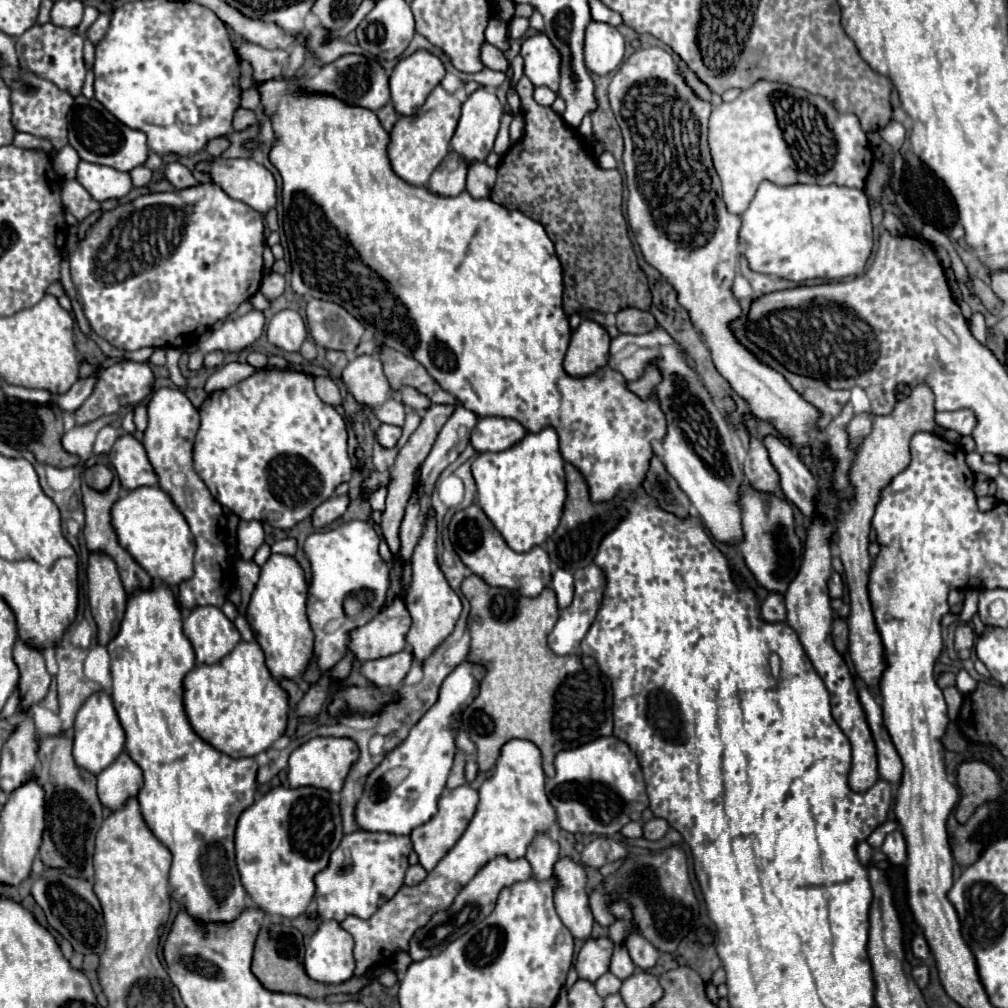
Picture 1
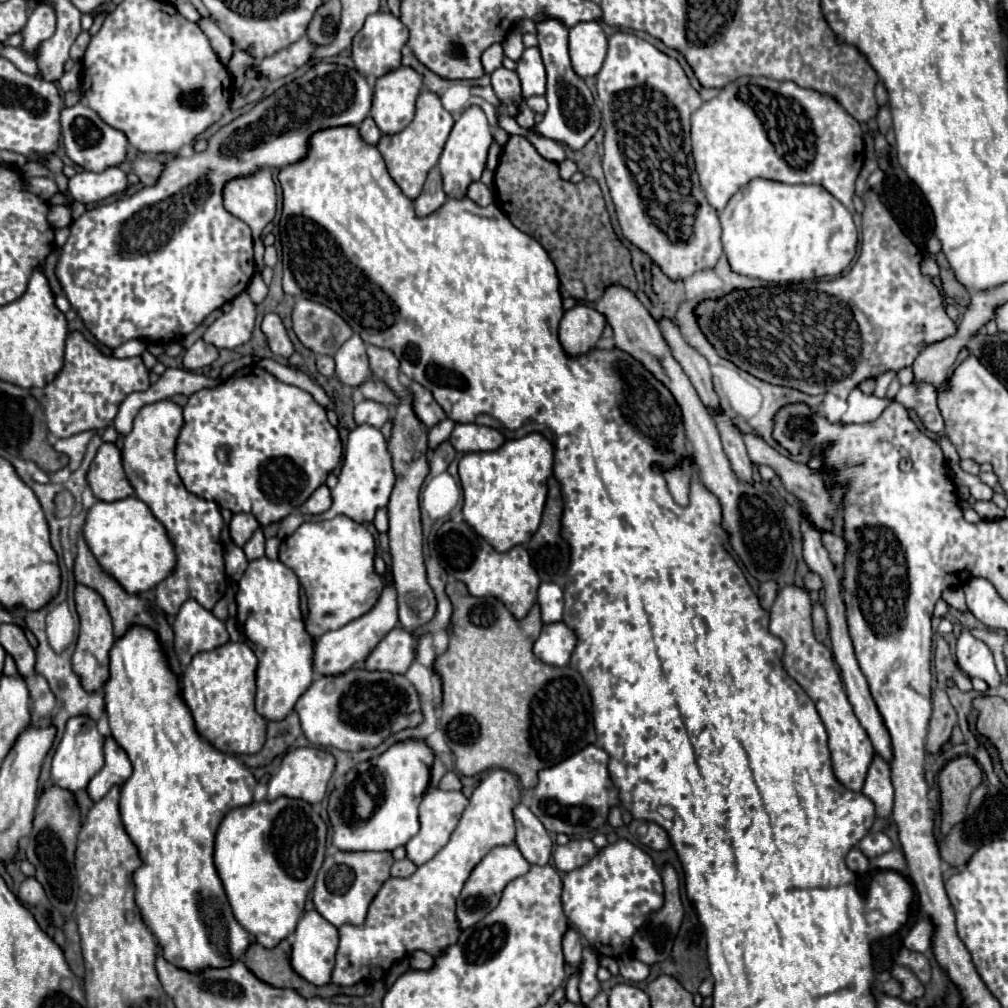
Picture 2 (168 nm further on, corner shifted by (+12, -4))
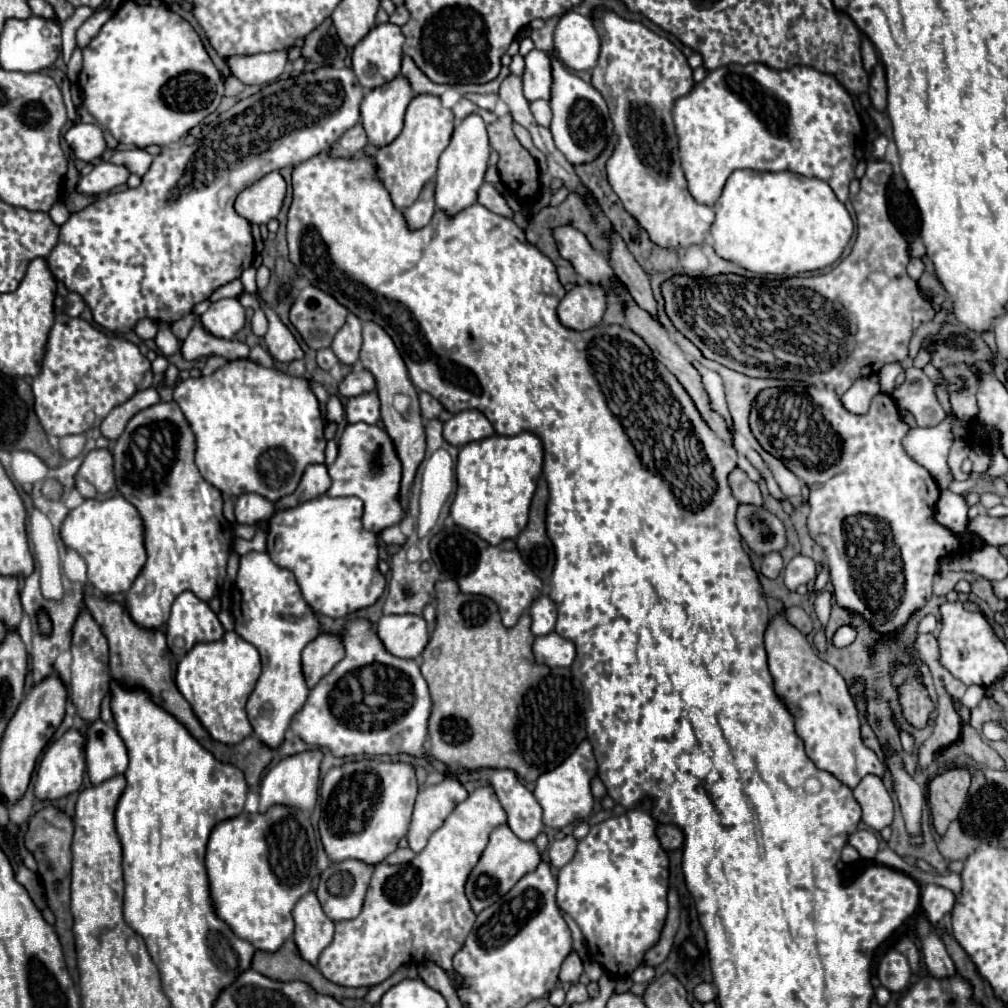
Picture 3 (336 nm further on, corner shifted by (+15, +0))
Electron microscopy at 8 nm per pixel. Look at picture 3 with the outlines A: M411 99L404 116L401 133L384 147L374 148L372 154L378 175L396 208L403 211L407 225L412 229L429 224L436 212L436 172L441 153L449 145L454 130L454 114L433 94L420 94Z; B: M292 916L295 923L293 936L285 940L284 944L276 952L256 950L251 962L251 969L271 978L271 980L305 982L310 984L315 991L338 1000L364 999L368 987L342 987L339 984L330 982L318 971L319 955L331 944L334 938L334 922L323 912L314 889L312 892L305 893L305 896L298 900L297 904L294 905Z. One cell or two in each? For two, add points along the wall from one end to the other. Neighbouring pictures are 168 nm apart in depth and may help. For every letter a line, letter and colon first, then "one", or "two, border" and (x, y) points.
A: two, border (433, 179), (430, 179), (422, 187), (417, 197), (408, 206), (401, 209)
B: two, border (292, 937), (299, 954), (306, 961), (316, 966)

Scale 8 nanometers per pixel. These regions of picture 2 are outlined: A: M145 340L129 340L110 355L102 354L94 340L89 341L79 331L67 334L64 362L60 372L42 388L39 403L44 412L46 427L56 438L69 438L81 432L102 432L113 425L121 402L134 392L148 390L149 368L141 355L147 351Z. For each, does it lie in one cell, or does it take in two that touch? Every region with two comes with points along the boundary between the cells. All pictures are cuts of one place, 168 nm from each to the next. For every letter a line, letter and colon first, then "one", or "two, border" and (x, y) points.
A: two, border (110, 355), (115, 357), (140, 356)

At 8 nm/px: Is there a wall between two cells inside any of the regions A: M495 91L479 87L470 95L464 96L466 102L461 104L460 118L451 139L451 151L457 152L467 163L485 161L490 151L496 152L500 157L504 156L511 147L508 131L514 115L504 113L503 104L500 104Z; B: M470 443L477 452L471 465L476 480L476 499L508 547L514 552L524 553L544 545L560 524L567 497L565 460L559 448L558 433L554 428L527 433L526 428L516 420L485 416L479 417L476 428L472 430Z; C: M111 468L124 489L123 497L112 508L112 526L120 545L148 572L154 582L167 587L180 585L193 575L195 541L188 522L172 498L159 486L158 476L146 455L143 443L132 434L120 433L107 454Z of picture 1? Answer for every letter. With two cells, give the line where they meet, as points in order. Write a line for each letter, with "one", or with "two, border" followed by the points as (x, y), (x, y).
A: two, border (503, 112), (492, 147), (493, 150)
B: two, border (526, 432), (521, 439), (506, 449), (477, 453)
C: two, border (158, 485), (140, 485), (124, 492)

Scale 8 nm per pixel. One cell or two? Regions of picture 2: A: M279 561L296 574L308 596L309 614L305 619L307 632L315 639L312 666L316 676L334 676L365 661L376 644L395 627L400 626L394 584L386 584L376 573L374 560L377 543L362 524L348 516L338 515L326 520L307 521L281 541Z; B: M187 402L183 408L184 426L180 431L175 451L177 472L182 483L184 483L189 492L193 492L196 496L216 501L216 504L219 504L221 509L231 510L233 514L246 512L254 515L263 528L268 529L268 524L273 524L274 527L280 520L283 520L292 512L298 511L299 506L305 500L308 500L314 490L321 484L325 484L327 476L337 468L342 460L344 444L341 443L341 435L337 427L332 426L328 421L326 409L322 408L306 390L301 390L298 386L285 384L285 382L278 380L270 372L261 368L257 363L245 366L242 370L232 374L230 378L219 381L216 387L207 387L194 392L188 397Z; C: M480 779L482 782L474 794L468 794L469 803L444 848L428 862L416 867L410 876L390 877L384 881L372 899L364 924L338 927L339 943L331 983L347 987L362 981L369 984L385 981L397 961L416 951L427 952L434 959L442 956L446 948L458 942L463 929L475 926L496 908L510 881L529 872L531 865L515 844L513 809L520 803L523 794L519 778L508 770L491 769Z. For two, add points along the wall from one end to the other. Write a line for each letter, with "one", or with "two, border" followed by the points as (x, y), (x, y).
A: two, border (386, 584), (377, 601), (365, 613), (340, 627), (329, 629), (315, 639)
B: one
C: two, border (514, 843), (495, 845), (465, 879), (456, 899), (455, 910), (458, 924), (462, 929)

